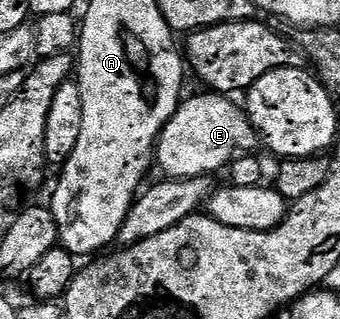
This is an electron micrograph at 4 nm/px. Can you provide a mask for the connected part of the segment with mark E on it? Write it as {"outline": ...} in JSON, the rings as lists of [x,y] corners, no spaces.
{"outline":[[[212,92],[201,93],[205,94],[197,94],[194,98],[186,97],[157,137],[155,166],[165,173],[162,175],[166,179],[213,176],[216,170],[224,171],[237,158],[252,155],[256,151],[253,149],[259,146],[257,129],[251,124],[248,113],[238,103],[238,107],[233,103],[232,97]]]}

